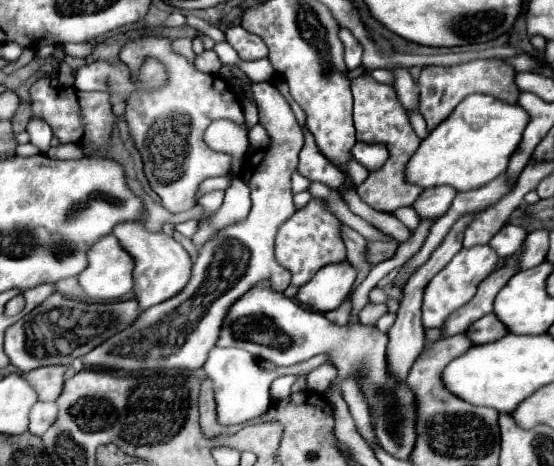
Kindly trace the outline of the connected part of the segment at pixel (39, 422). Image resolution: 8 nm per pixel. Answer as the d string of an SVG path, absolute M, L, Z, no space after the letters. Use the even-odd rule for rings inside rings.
M36 403L30 411L30 423L28 431L32 435L44 435L44 431L54 423L56 419L56 405L54 403Z

